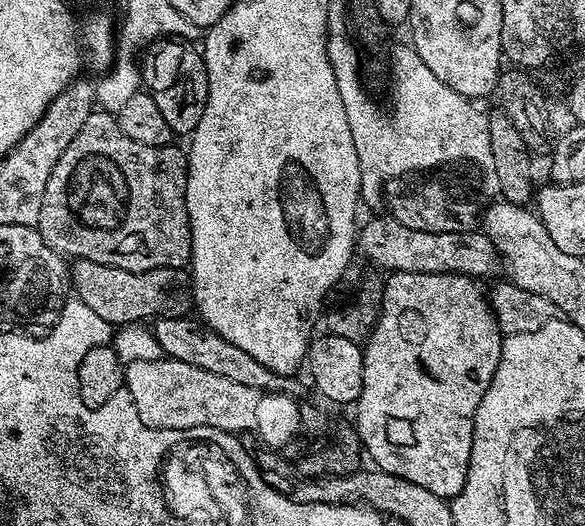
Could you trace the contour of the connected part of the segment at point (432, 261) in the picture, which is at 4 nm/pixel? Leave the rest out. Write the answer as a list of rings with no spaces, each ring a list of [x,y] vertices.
[[[388,214],[377,216],[360,225],[356,247],[377,270],[391,272],[454,272],[460,276],[482,278],[498,271],[497,248],[485,237],[484,231],[474,230],[459,234],[431,234],[427,230],[411,230]]]

